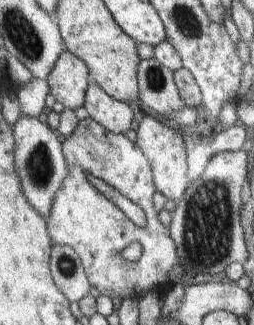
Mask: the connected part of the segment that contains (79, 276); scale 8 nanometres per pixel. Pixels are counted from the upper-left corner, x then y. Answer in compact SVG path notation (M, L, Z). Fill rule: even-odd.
M53 244L50 272L57 289L70 303L79 303L83 297L89 295L91 284L81 258L72 247Z

